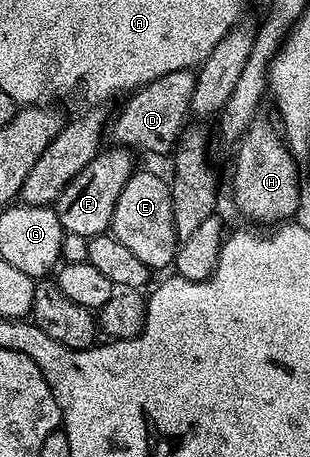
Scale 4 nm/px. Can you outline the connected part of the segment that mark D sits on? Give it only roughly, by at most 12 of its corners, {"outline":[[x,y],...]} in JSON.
{"outline":[[196,71],[124,97],[114,145],[174,151],[190,119]]}

